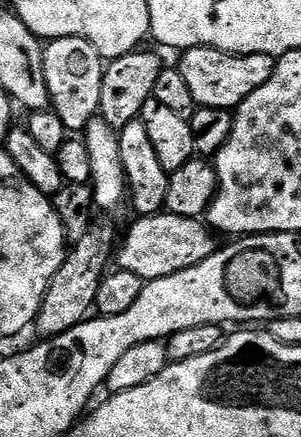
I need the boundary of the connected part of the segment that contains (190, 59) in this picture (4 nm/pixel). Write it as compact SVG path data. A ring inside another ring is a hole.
M195 46L178 55L177 69L187 82L193 95L196 107L208 106L234 111L247 97L269 76L273 76L276 59L267 54L227 54L223 50L214 50L212 46Z

